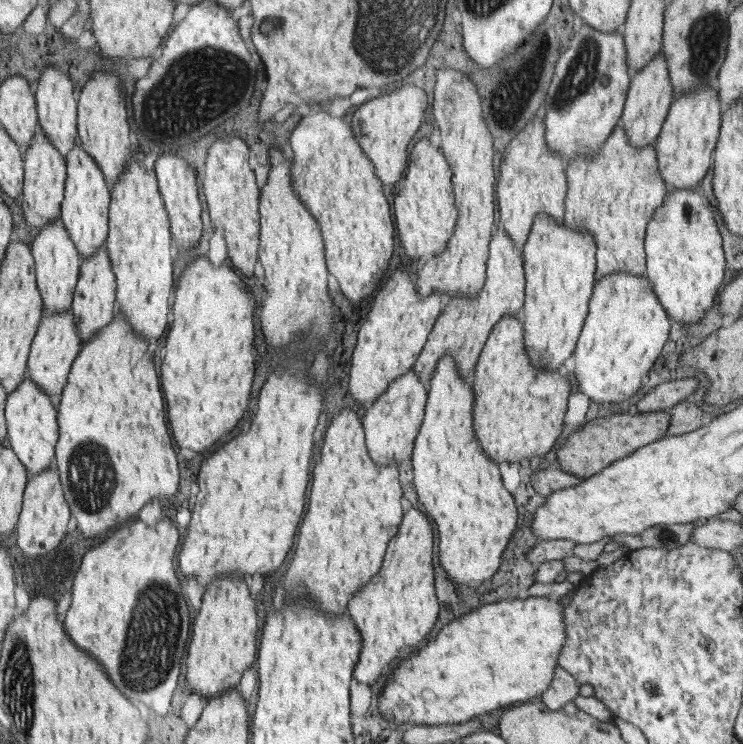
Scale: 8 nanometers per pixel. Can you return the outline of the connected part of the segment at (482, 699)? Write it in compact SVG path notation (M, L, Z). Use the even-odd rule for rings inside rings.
M529 597L526 600L512 598L511 600L503 600L494 603L482 604L474 611L459 616L450 621L440 629L435 640L428 642L418 654L411 654L410 658L403 658L400 666L394 670L392 679L389 679L380 695L379 707L390 722L398 722L398 724L414 725L453 725L472 721L472 718L479 718L485 712L496 710L497 708L508 708L512 705L524 703L531 700L539 700L543 692L548 690L555 670L558 667L558 657L561 656L562 645L566 642L565 633L565 606L558 599Z

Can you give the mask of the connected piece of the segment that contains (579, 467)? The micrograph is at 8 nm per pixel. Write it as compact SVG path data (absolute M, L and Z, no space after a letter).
M669 411L616 413L586 421L585 425L581 426L577 432L564 439L556 453L556 466L562 472L568 472L572 476L592 477L602 473L606 466L613 465L617 460L629 457L635 450L664 438L670 421Z

